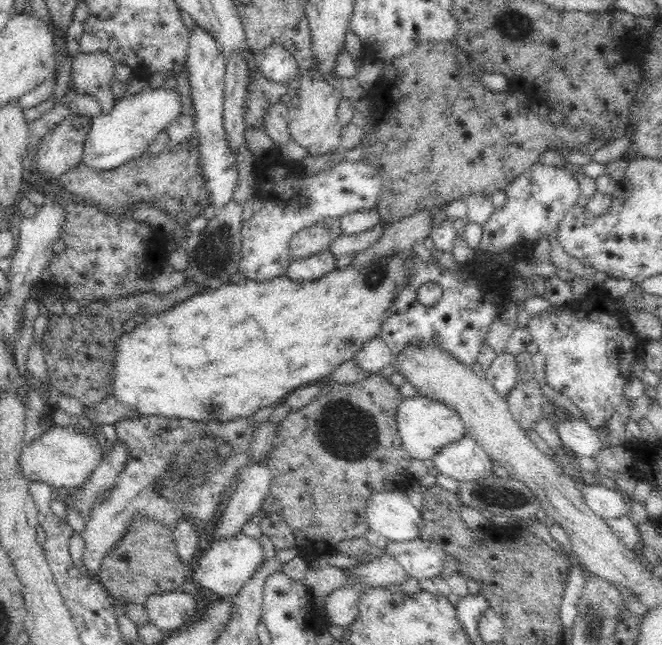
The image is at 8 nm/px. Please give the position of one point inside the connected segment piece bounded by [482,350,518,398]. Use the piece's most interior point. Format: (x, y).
(502, 373)

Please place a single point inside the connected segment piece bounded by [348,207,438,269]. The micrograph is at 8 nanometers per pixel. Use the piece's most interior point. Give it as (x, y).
(398, 237)

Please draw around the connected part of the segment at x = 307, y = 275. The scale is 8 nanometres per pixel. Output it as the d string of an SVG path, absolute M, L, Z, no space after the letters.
M328 248L318 254L308 256L308 258L292 260L285 275L294 283L318 280L325 274L332 272L334 264L336 264L336 257Z

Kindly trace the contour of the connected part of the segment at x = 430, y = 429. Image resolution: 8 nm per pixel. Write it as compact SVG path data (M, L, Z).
M416 394L402 399L396 408L395 420L404 450L410 459L420 461L431 459L432 456L436 455L436 452L440 451L440 448L460 440L467 434L460 416L454 409L440 401L428 397L418 397Z

